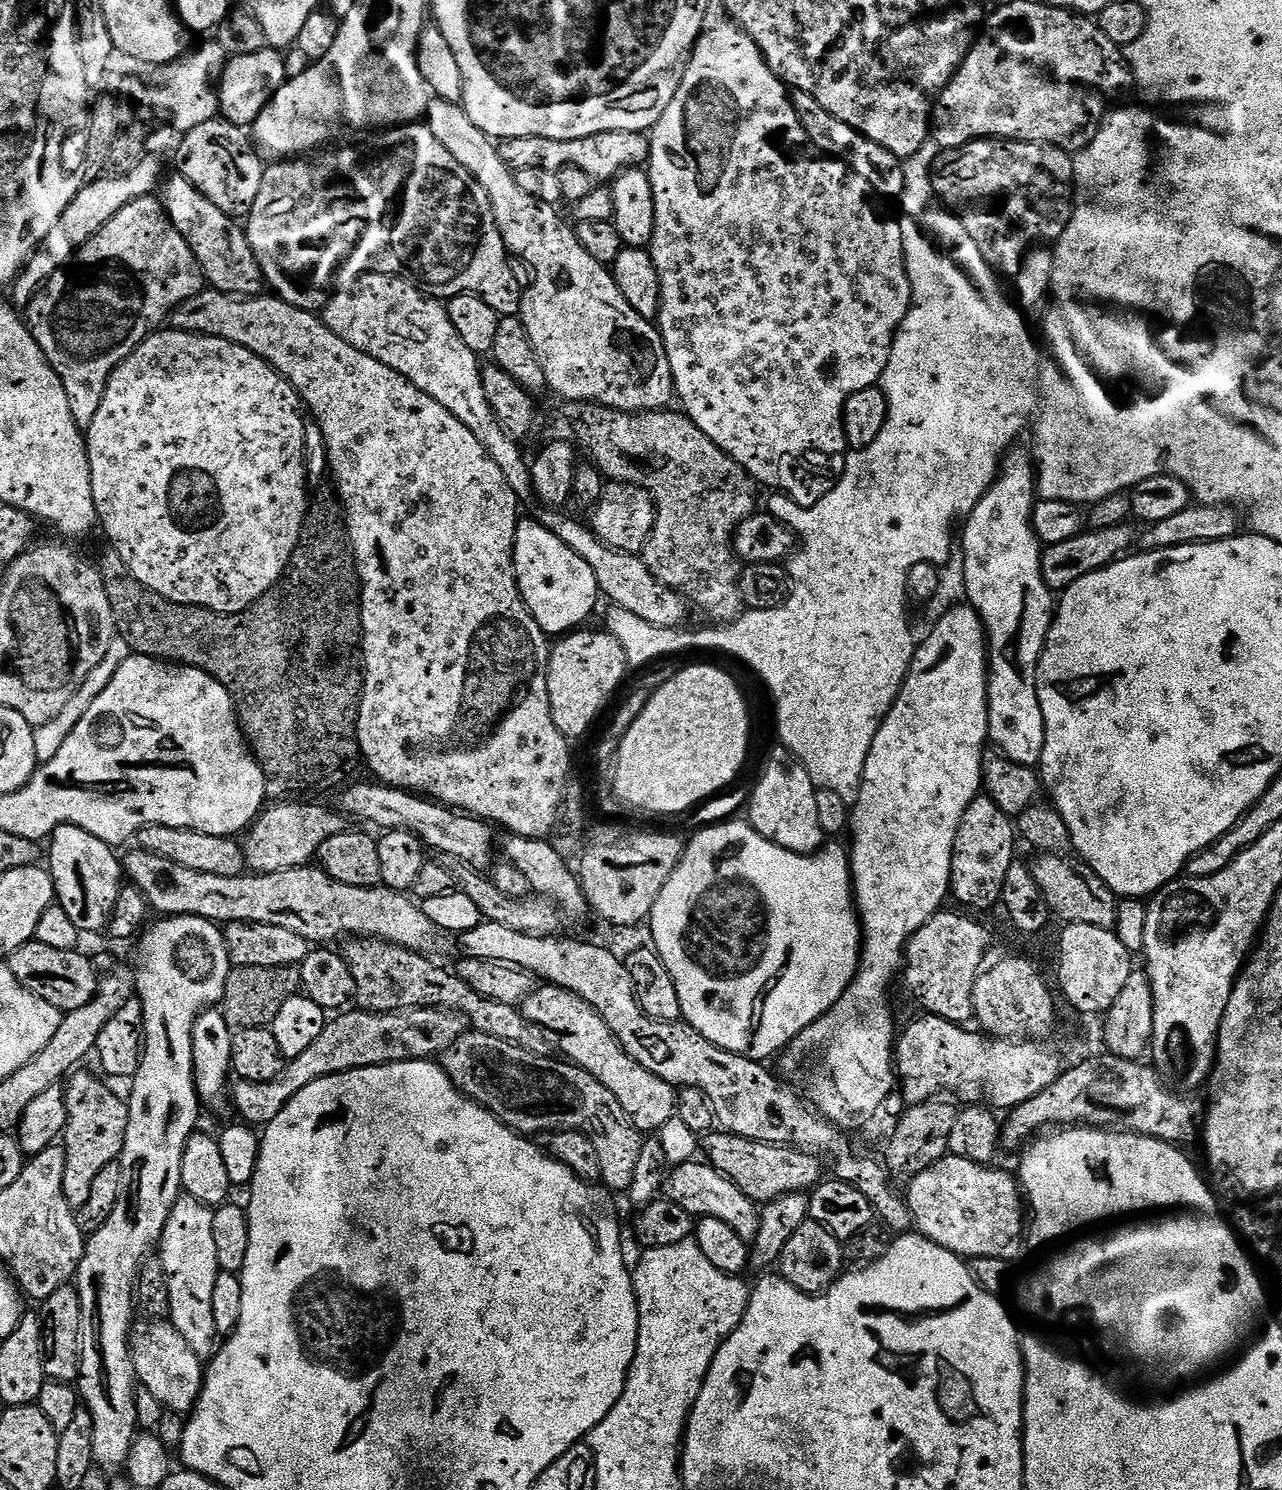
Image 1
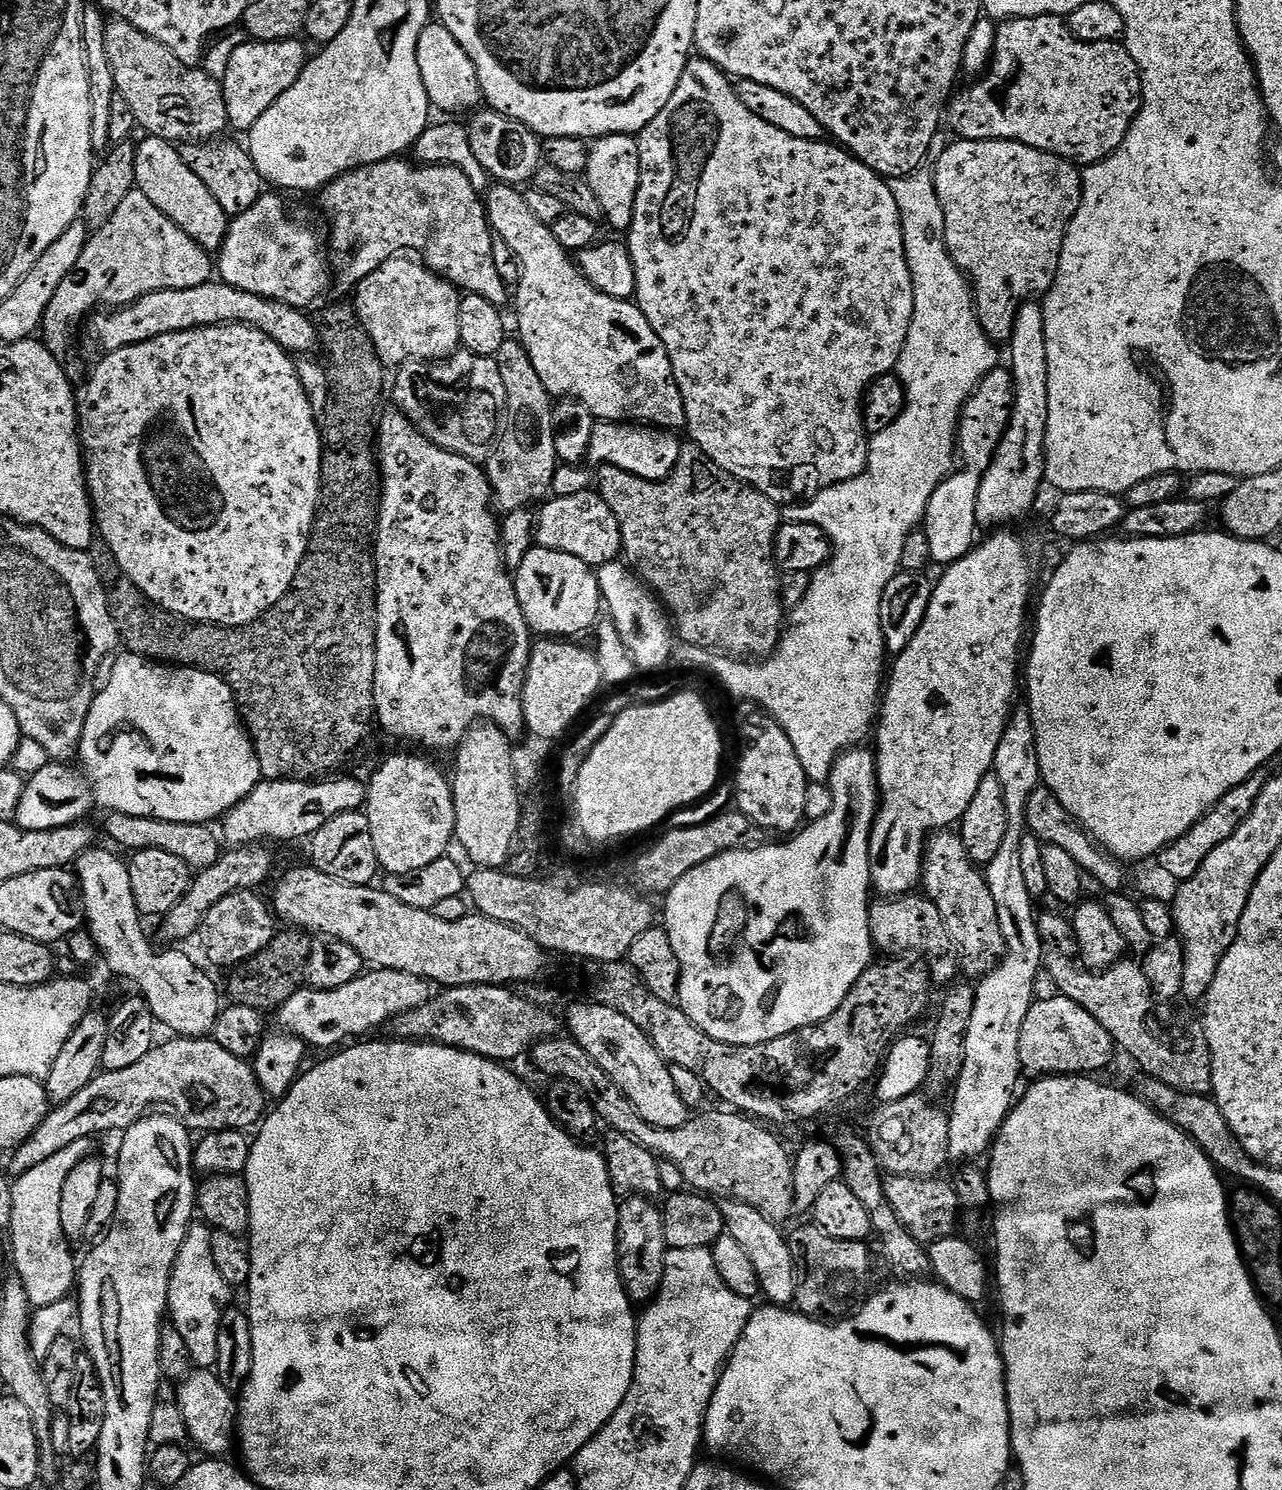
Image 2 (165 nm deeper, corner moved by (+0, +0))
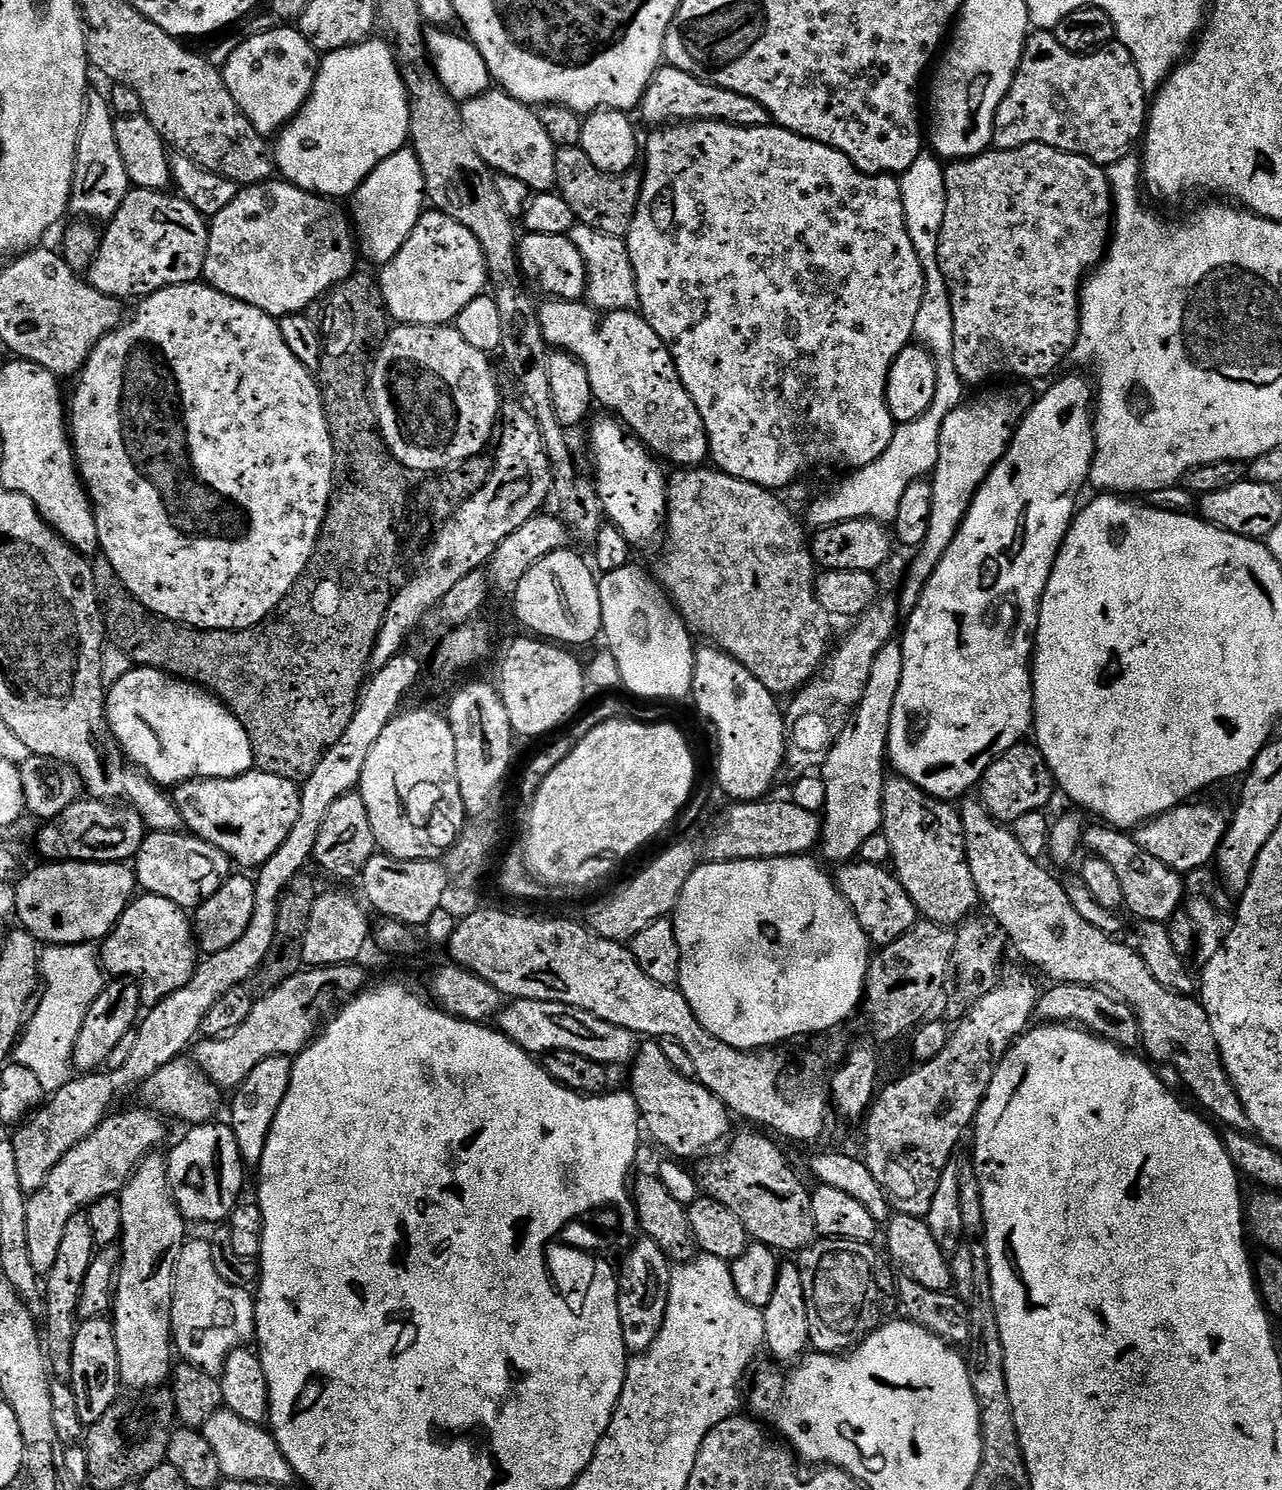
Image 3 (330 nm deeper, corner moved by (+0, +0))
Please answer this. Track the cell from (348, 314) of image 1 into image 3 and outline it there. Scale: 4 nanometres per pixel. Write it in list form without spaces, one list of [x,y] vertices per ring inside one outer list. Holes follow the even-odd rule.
[[[435,210],[423,213],[405,244],[379,272],[378,281],[387,313],[397,325],[451,325],[474,298],[485,295],[490,284],[478,238],[474,238],[462,222],[454,222],[445,212]]]

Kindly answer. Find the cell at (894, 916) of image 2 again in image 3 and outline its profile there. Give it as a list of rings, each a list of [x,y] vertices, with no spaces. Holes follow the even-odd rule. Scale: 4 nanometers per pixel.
[[[848,862],[834,872],[836,889],[844,896],[844,901],[852,908],[862,930],[873,945],[893,944],[902,934],[906,934],[918,922],[914,902],[900,885],[900,881],[887,867],[879,864]]]

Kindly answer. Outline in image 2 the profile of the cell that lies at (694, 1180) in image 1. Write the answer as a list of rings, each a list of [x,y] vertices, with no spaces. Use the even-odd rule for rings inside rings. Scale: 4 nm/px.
[[[724,1198],[719,1201],[720,1213],[724,1216],[724,1227],[727,1235],[733,1236],[742,1246],[746,1246],[746,1255],[754,1261],[758,1270],[758,1282],[765,1300],[772,1306],[788,1306],[796,1298],[796,1267],[794,1254],[788,1245],[787,1235],[777,1221],[766,1218],[762,1210],[756,1210],[741,1200]]]

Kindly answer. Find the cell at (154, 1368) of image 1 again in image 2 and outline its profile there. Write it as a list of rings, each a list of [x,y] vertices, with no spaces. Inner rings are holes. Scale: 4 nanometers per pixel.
[[[196,1368],[195,1370],[188,1373],[187,1376],[184,1377],[183,1380],[179,1381],[178,1387],[180,1388],[176,1392],[176,1396],[174,1395],[174,1402],[175,1404],[180,1407],[182,1410],[182,1418],[186,1418],[186,1430],[188,1431],[188,1440],[191,1443],[196,1443],[198,1447],[204,1451],[203,1455],[208,1458],[224,1458],[227,1457],[229,1454],[228,1451],[233,1451],[234,1448],[234,1433],[237,1431],[238,1428],[238,1400],[237,1397],[232,1393],[232,1391],[227,1388],[226,1386],[222,1386],[222,1382],[220,1381],[220,1377],[216,1375],[215,1371],[206,1369],[206,1368]]]

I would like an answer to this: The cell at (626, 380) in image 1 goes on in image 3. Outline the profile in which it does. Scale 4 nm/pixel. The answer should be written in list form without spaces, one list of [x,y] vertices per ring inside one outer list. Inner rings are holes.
[[[548,298],[539,305],[540,325],[546,342],[553,349],[569,352],[574,358],[586,366],[590,376],[590,390],[593,401],[600,404],[609,413],[614,414],[632,435],[638,437],[649,452],[661,461],[676,464],[672,466],[700,466],[709,459],[708,435],[702,422],[702,414],[698,414],[698,406],[690,398],[690,394],[682,386],[678,378],[678,370],[674,366],[674,358],[664,345],[664,340],[640,315],[639,311],[610,312],[601,315],[597,309],[587,302],[574,300],[558,300]]]

